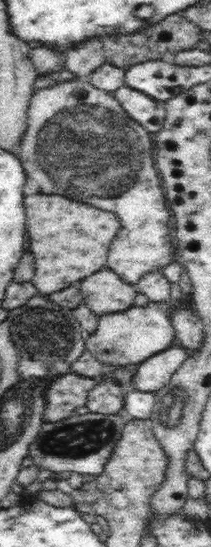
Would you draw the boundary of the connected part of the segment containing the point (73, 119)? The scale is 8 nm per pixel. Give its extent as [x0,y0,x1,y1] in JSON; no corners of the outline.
[16,80,178,285]

